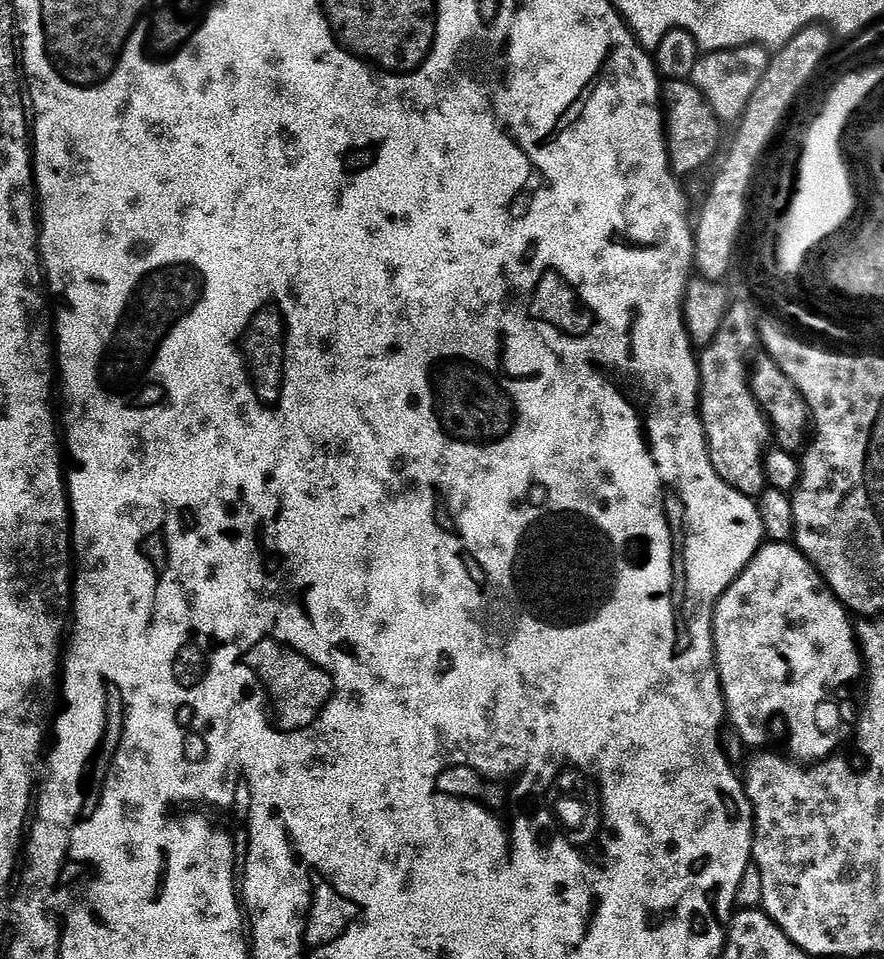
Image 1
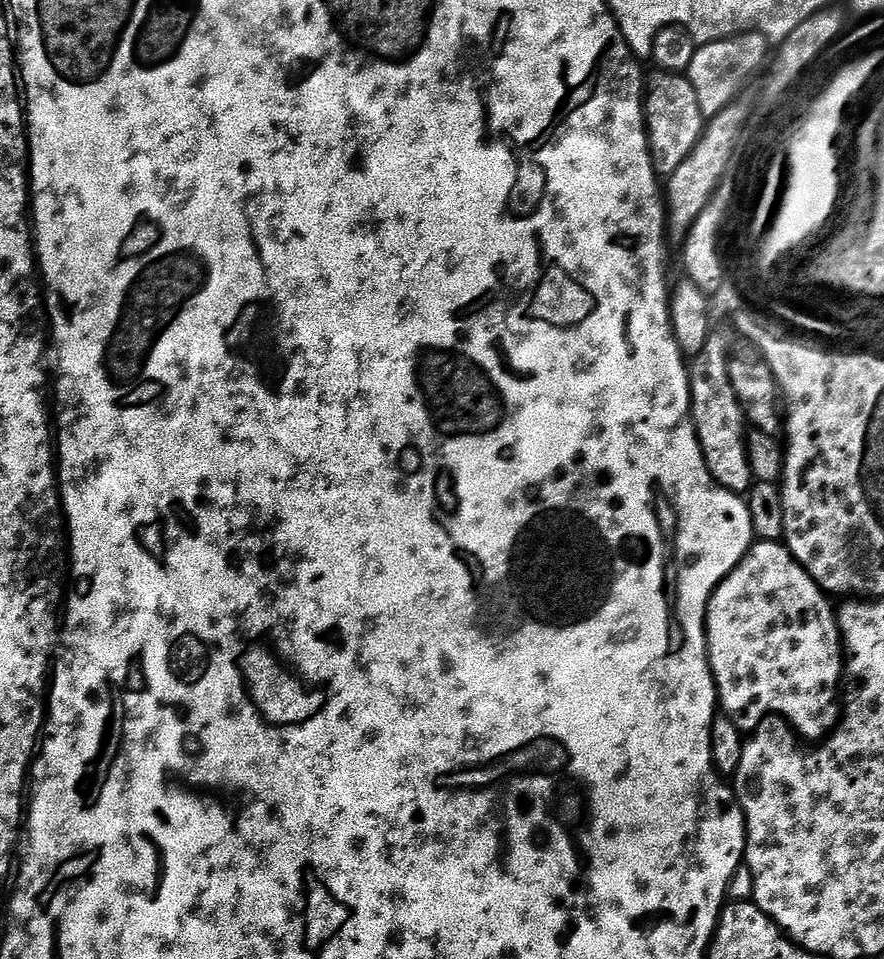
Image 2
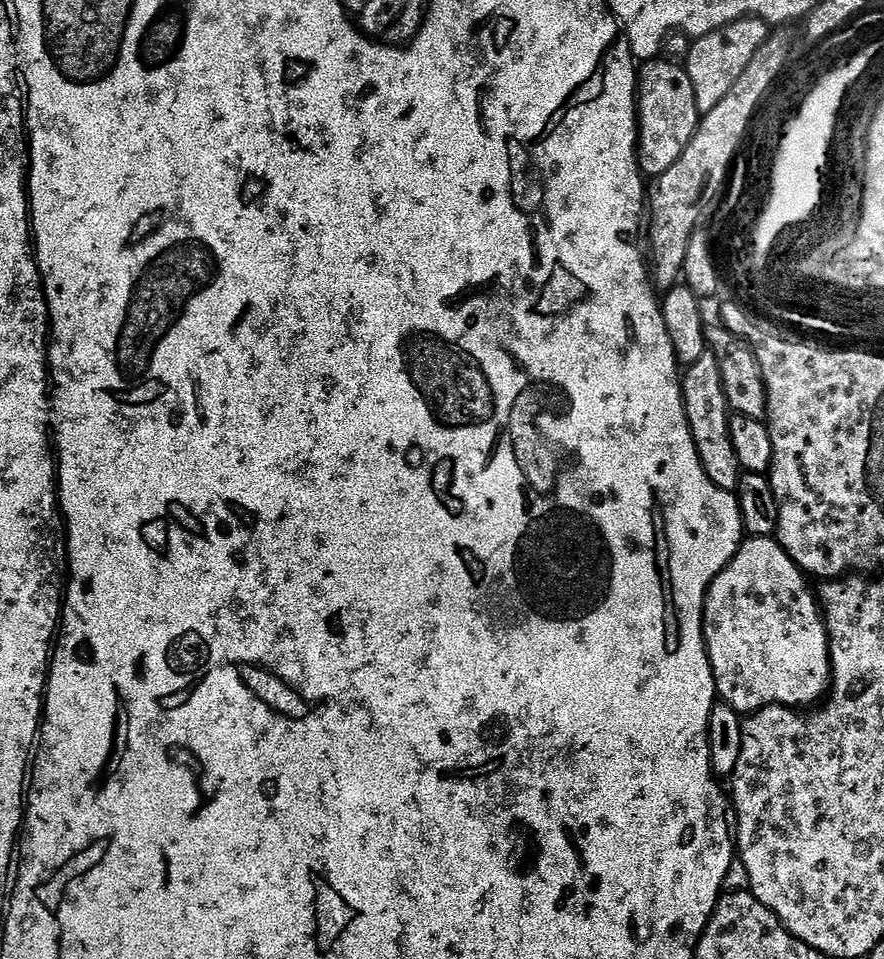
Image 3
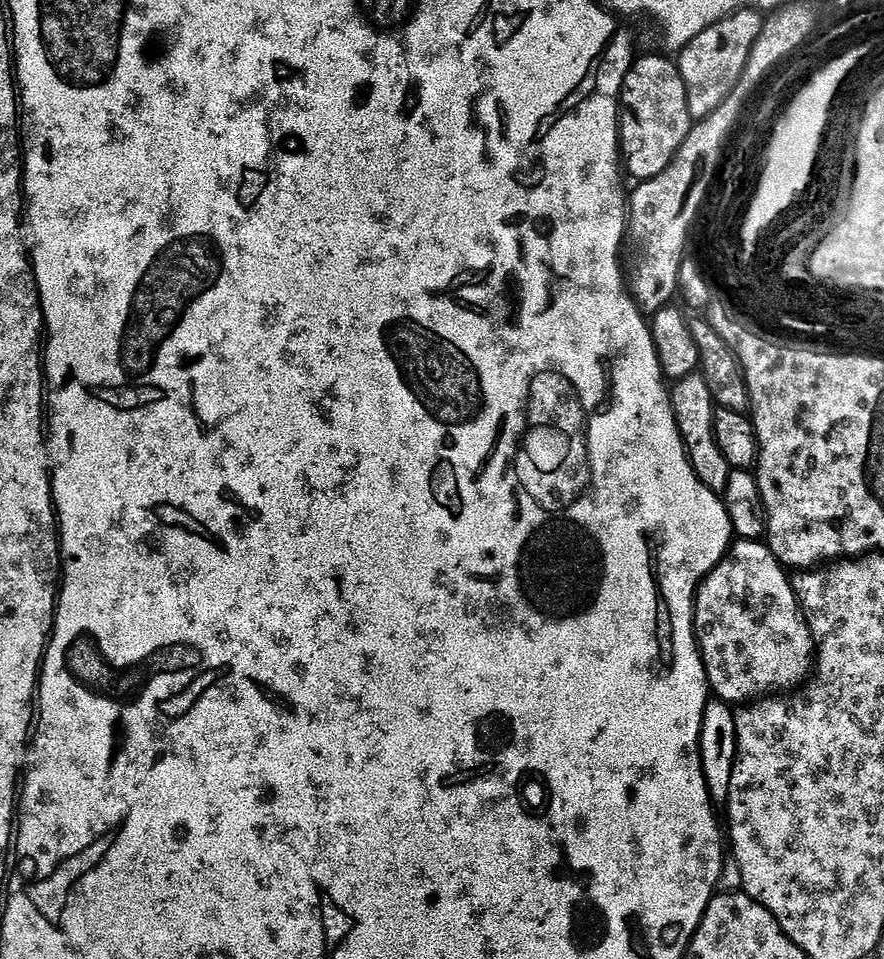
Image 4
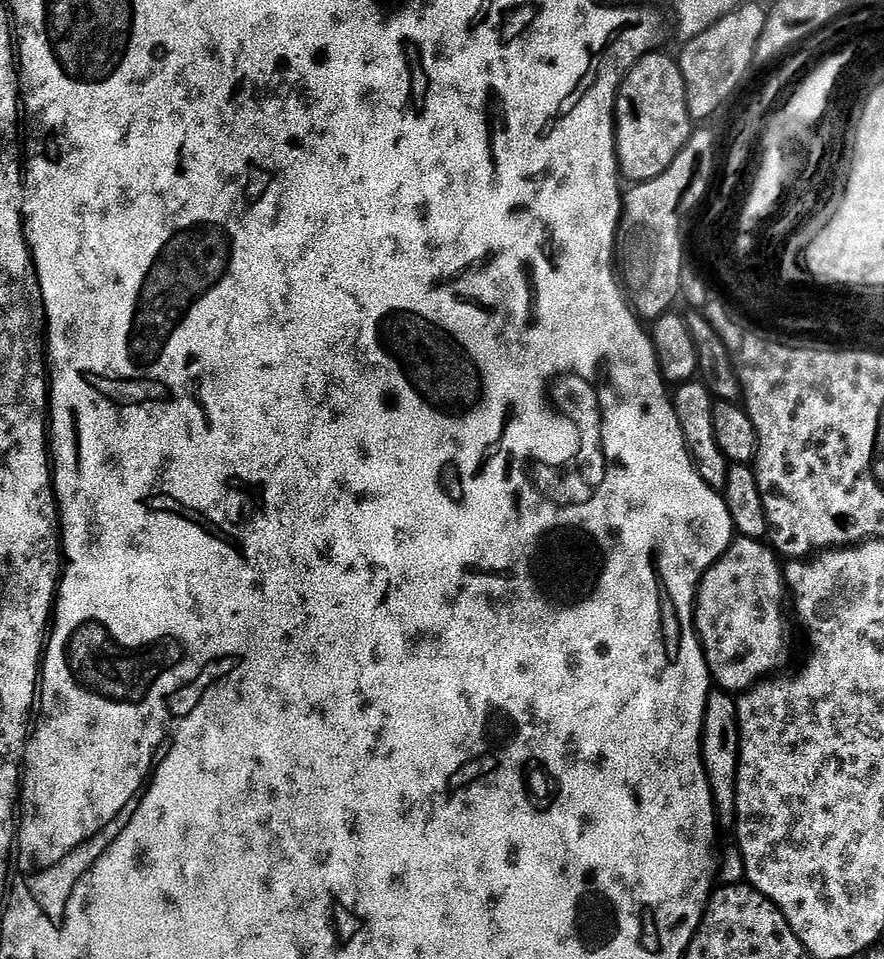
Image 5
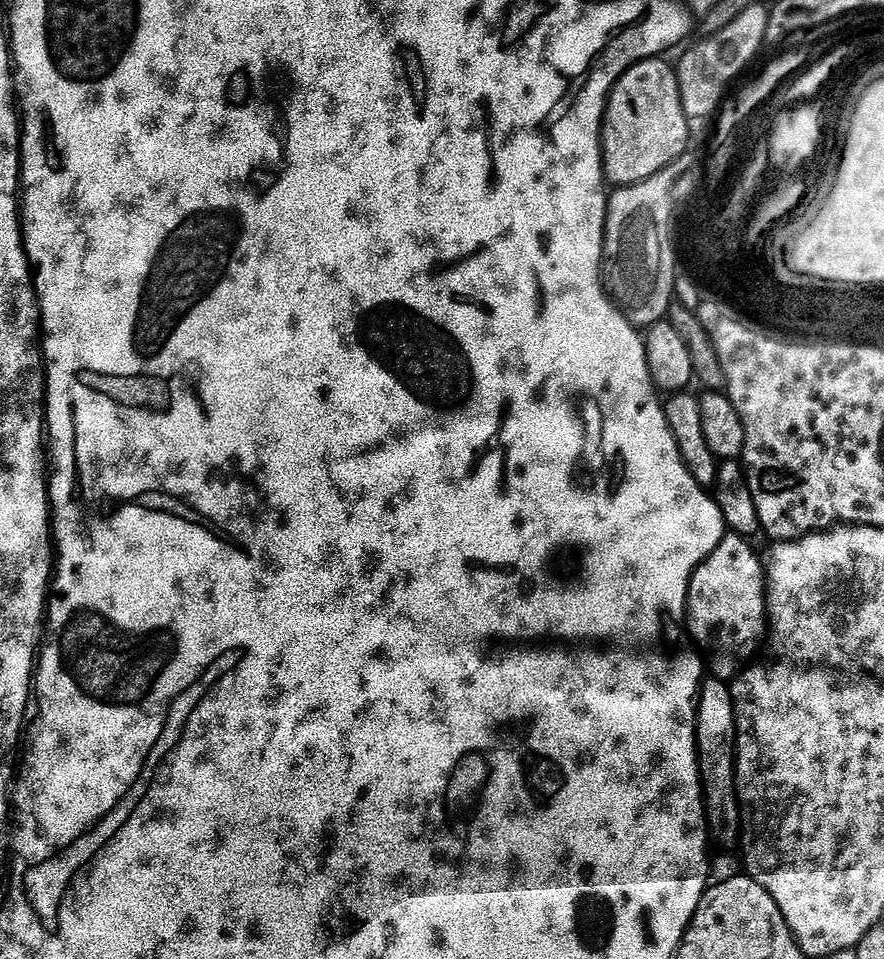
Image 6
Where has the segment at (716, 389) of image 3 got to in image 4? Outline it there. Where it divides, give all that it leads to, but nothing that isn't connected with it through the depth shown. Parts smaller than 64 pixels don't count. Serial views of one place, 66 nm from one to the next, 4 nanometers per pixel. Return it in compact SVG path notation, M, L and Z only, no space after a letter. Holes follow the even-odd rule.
M703 371L692 372L686 378L675 381L671 393L678 428L698 478L710 491L722 494L728 489L730 476L734 469L726 454L723 453L722 445L719 444L716 432L716 410L718 405L707 377Z

